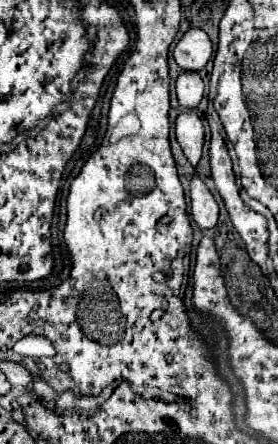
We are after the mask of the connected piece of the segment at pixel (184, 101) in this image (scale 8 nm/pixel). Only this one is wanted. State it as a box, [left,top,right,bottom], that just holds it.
[177,72,203,110]

